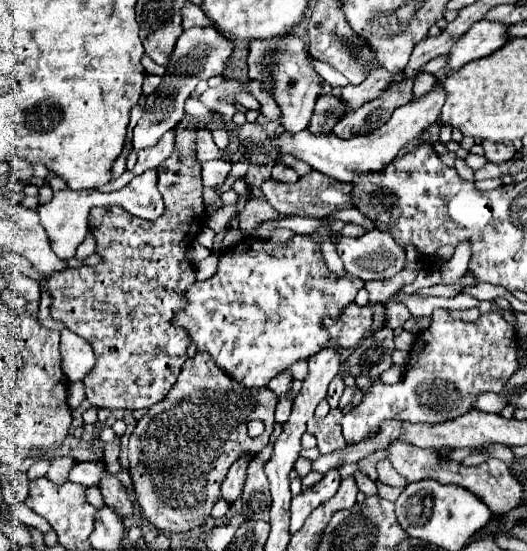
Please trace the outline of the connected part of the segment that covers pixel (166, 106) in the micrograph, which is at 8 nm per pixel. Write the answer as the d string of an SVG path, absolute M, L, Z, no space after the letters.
M213 25L193 27L193 29L183 31L183 35L177 39L175 51L169 57L161 83L151 95L147 95L143 115L133 129L133 151L143 151L147 147L153 147L163 133L177 127L185 115L183 105L189 93L197 87L201 79L223 75L231 53L233 53L233 41L229 41L225 35L219 35L219 31L215 31Z

